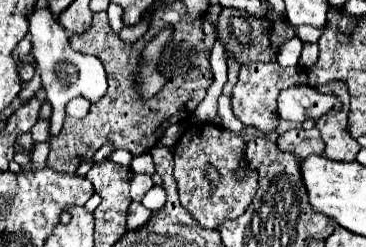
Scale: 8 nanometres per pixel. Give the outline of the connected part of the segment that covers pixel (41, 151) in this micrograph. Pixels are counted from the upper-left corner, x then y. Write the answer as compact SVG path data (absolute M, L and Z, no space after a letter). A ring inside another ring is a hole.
M41 143L41 145L35 147L35 151L33 151L33 155L31 155L31 161L33 161L39 169L43 169L41 163L45 163L47 153L49 153L49 143Z

